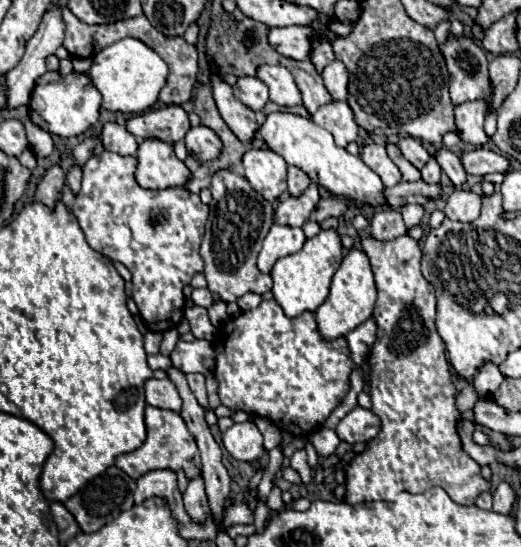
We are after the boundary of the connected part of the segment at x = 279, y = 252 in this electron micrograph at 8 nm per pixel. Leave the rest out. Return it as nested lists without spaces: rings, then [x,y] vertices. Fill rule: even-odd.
[[[271,226],[269,234],[263,240],[263,248],[257,258],[257,268],[265,274],[271,272],[273,264],[279,258],[285,258],[289,254],[295,254],[303,248],[305,244],[305,234],[301,228],[291,228],[291,226]]]

